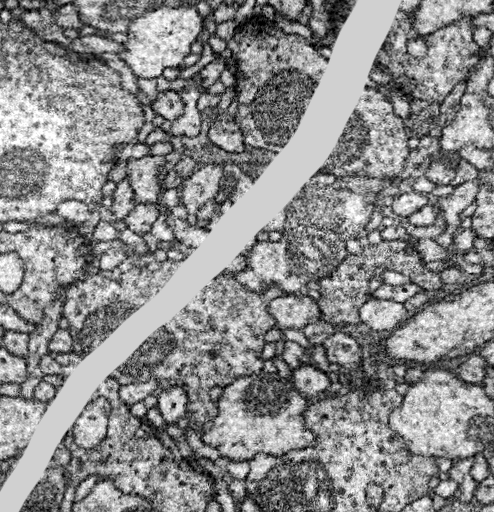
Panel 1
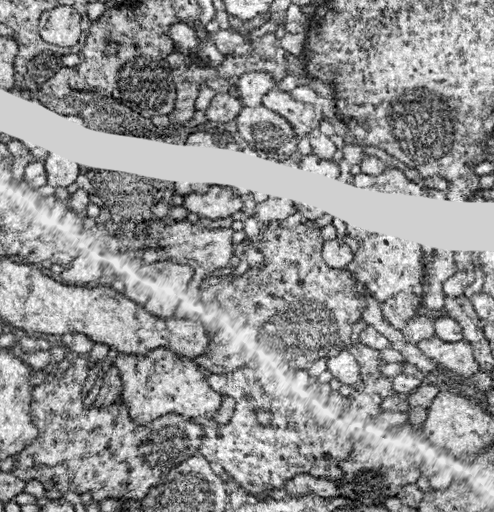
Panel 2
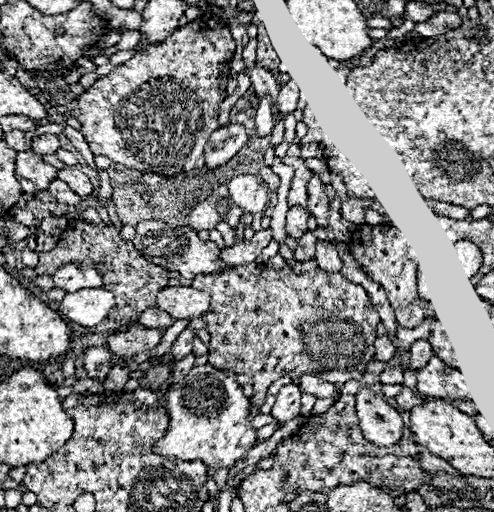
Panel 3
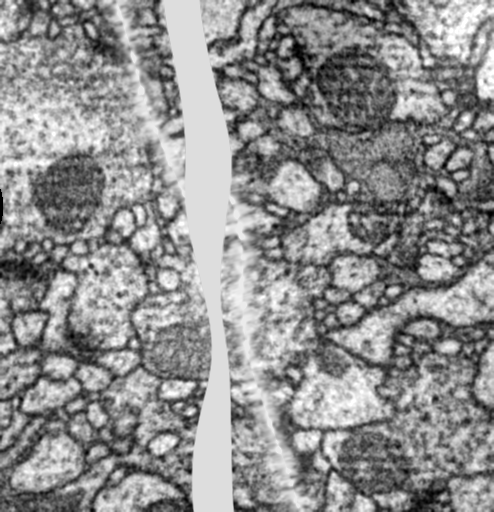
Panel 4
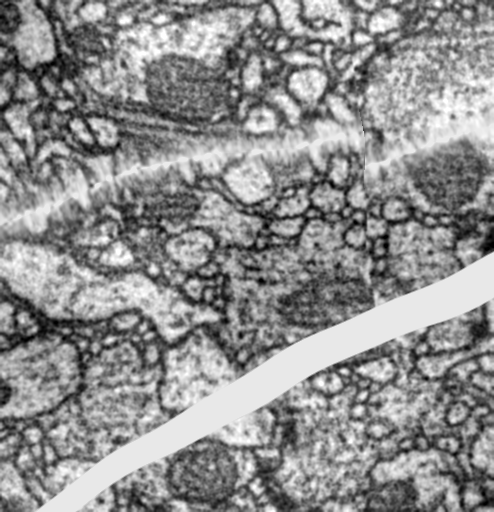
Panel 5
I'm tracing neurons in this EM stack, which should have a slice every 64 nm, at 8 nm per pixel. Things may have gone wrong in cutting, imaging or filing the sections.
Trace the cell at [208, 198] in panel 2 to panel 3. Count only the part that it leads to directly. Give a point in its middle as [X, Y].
[251, 193]

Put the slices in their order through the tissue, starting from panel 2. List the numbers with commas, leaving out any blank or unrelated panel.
2, 5, 4, 1, 3

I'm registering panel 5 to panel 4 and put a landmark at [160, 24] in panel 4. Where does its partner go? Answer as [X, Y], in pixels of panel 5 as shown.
[357, 31]

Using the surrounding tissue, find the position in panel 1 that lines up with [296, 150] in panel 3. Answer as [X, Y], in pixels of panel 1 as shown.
[147, 154]

